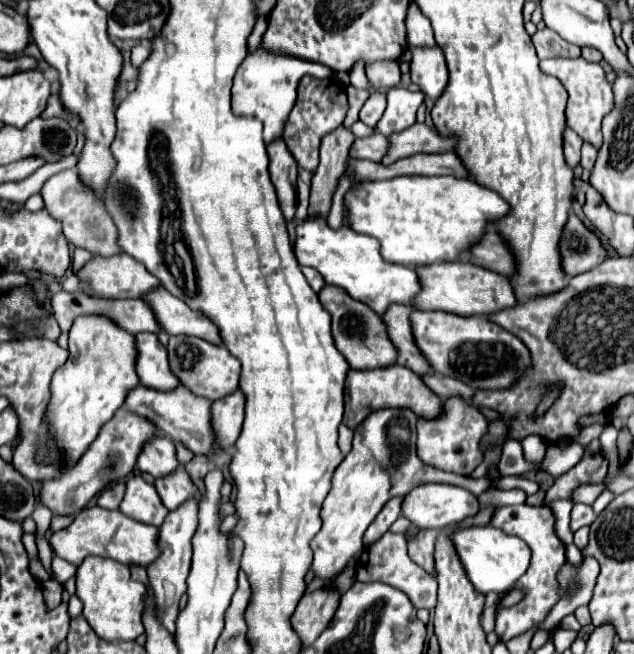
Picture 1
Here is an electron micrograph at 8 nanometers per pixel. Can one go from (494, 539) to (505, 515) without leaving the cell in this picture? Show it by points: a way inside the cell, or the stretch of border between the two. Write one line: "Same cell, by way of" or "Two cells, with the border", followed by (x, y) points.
Two cells, with the border (491, 525), (503, 530), (505, 533), (518, 536), (518, 538), (526, 542), (531, 550), (530, 565), (526, 573), (518, 579), (512, 589)

